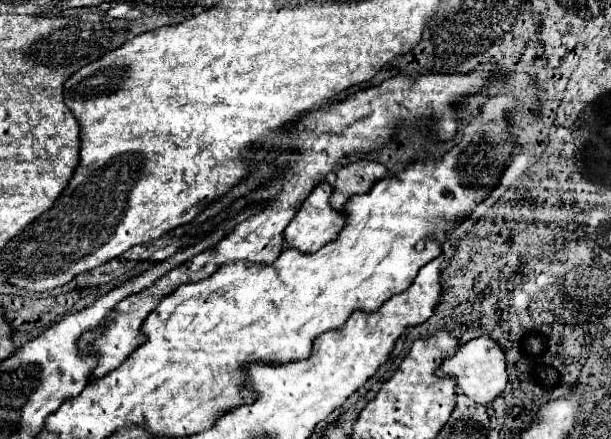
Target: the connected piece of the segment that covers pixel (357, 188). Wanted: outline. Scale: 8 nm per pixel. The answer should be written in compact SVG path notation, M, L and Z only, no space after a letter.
M355 160L347 166L341 166L335 172L335 186L331 194L331 206L339 212L345 212L345 204L353 194L363 194L371 190L377 178L385 178L387 168L375 160Z

